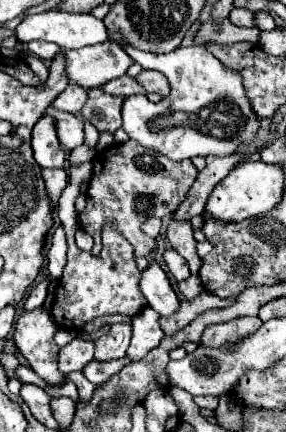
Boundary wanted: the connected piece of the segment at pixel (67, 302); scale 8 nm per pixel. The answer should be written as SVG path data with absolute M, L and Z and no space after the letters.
M81 180L69 182L69 186L63 190L59 204L57 204L57 216L61 220L61 226L67 234L67 266L63 270L63 276L59 280L59 288L55 294L55 304L53 304L53 320L57 328L63 330L81 330L87 322L99 316L107 314L127 314L135 316L145 308L145 298L141 298L141 292L137 290L137 278L139 278L139 268L135 264L135 252L125 238L115 234L111 226L105 228L103 234L103 250L99 256L93 256L91 252L83 252L75 244L73 232L79 228L77 224L77 210L75 210L75 200L79 198L79 186Z

